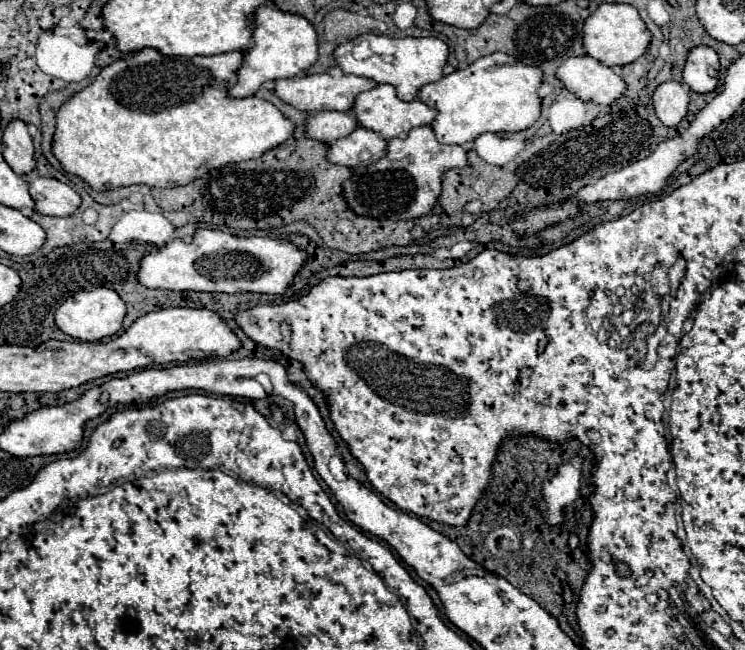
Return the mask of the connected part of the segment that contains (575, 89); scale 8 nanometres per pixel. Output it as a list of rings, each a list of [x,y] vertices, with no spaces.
[[[589,55],[569,57],[557,69],[557,79],[579,99],[601,105],[613,103],[627,89],[625,81],[611,67]]]

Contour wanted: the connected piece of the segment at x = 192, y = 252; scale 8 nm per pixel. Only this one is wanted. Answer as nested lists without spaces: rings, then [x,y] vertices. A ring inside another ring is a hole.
[[[197,229],[189,243],[177,239],[171,247],[147,253],[141,261],[139,281],[151,289],[171,291],[283,295],[307,257],[309,253],[291,241],[271,237],[235,237],[219,229]]]

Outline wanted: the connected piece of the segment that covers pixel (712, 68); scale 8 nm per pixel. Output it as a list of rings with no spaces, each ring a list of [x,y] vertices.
[[[705,45],[691,49],[683,69],[683,81],[695,93],[715,91],[719,85],[719,55]]]

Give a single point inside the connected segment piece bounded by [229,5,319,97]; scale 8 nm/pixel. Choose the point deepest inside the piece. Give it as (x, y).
(285, 44)

